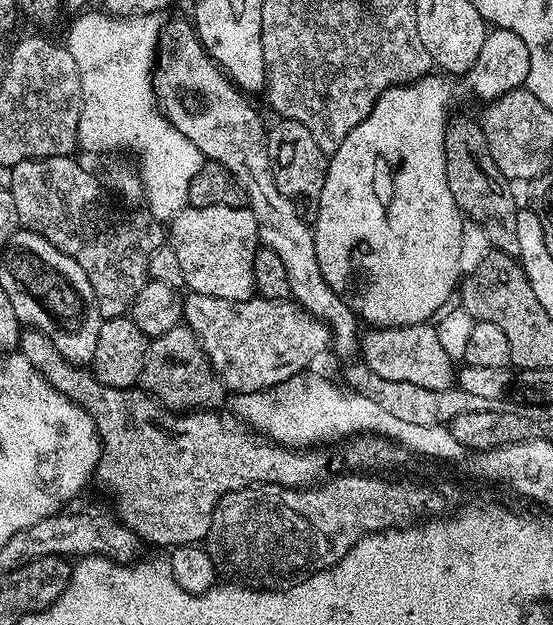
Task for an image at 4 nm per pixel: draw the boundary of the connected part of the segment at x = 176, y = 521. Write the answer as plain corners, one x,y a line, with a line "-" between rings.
30,329
20,330
19,333
19,346
17,348
18,354
23,355
25,357
25,361
29,361
29,365
33,365
33,369
37,369
37,373
41,373
55,388
57,388
62,395
67,395
71,400
73,400
77,405
81,405
81,409
85,409
89,413
89,417
95,422
95,428
97,429
97,433
99,434
99,463
95,466
95,473
93,476
94,482
97,484
100,483
101,486
104,487
105,490
111,494
111,499
115,502
115,511
114,514
117,516
120,523
125,524
125,526
131,530
137,538
139,538
144,544
152,543
155,547
167,547
166,549
174,549
177,547
184,547
185,545
189,545
190,543
194,543
196,545
202,544
204,540
207,538
207,534
211,532
211,522
213,521
213,517
215,516
215,510
219,508
219,503
223,498
226,497
229,493
233,493
234,491
240,491
241,489
245,489
246,487
254,487
260,483
276,483
277,485
281,485
282,487
310,487
316,481
322,480
324,476
328,474
327,471
327,455
326,450
323,449
292,449
289,447
283,447
279,443
272,443
270,439
264,437
260,432
252,429
246,422
240,421
234,414
228,413
228,415
219,415
223,413
216,413
214,410
208,409
205,411
188,411
186,413
180,413
177,411
170,411
169,408
164,407
162,403
159,402
158,399
155,398
154,395
148,393
146,390
140,389
138,386
134,387
110,387
109,385
105,385
100,381
95,375
94,370
88,369
86,366
80,365
78,363
74,363
73,361
69,361
65,357
61,357
61,352
58,351
57,345
53,345
53,341
49,341
49,337
45,337
45,333
41,333
40,331
33,331

